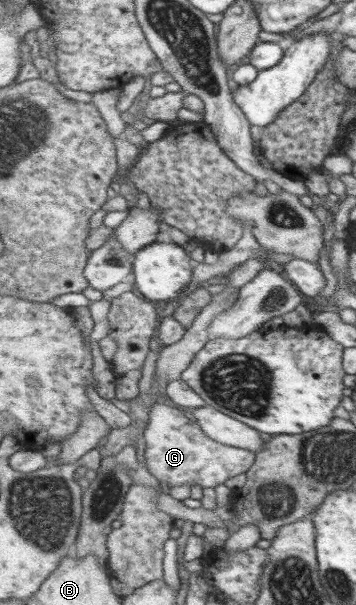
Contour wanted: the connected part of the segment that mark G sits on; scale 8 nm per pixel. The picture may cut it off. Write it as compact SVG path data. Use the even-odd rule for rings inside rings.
M159 400L150 408L147 418L143 434L146 468L160 482L170 486L220 486L225 480L234 480L234 476L246 474L257 459L257 453L246 448L230 447L212 440L198 422L184 416L184 411L168 401Z

